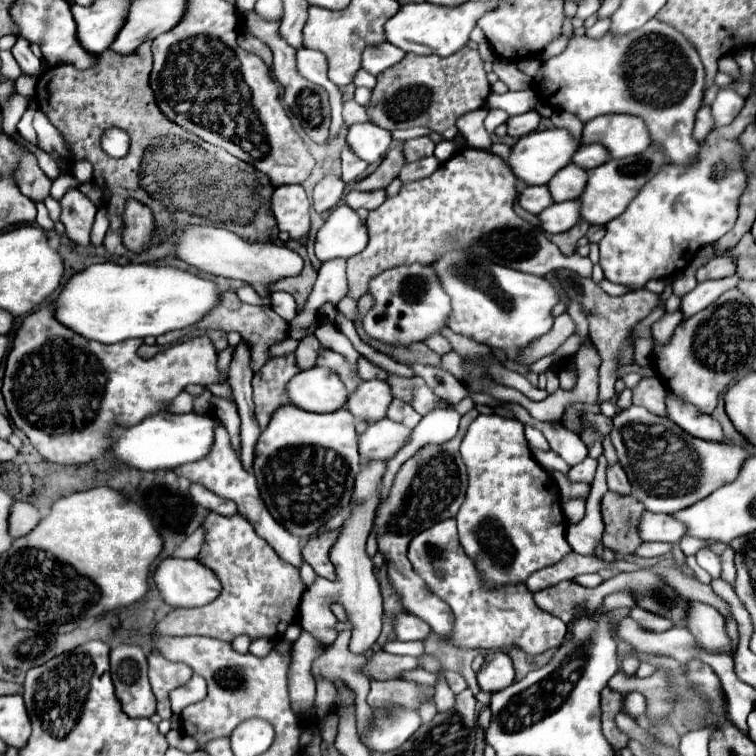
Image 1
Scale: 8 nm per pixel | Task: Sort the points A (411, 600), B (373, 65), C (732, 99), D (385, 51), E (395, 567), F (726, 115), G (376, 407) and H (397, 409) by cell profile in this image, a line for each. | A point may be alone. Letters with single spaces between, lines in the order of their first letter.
A E
B D
C F
G
H

